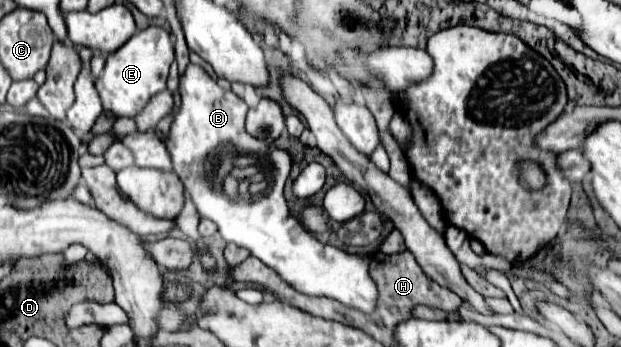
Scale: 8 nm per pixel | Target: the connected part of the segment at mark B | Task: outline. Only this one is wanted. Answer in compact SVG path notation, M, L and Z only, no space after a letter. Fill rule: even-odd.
M189 64L185 74L181 76L179 92L181 92L181 108L173 118L171 134L165 144L171 154L175 174L183 182L199 214L217 224L219 234L225 242L233 242L241 248L247 248L251 256L257 256L261 262L273 268L289 286L293 286L301 294L333 298L347 308L359 310L363 314L373 314L379 306L379 290L375 280L369 274L367 256L347 254L335 246L321 244L319 240L313 238L311 232L305 230L305 226L297 218L289 214L289 206L283 198L283 186L291 172L291 158L285 150L271 150L267 142L259 142L245 132L243 122L247 114L247 104L243 102L243 98L239 98L233 90L221 88L201 66L195 66L195 64ZM219 144L239 144L241 154L233 154L229 162L225 162L225 158L219 162Z

